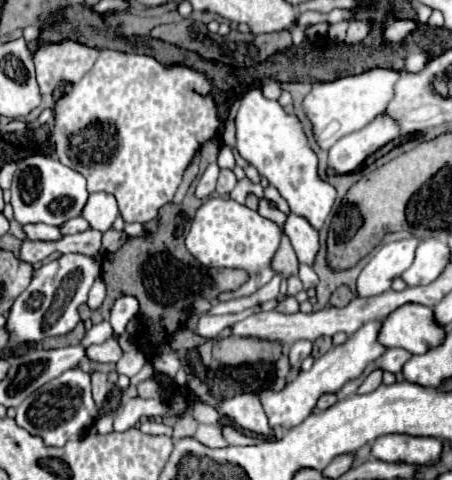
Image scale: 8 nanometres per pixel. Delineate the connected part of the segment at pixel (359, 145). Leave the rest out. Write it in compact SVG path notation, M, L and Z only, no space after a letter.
M382 112L366 128L338 140L328 152L330 154L328 164L338 174L350 174L358 170L370 154L380 150L384 144L388 144L396 136L400 136L398 122L386 112Z

